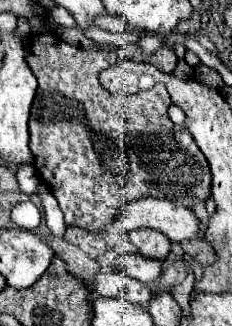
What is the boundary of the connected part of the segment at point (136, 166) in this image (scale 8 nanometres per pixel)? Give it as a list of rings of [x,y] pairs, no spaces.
[[[47,31],[45,35],[31,37],[25,61],[33,71],[33,75],[37,77],[39,87],[35,93],[35,103],[31,105],[29,147],[35,155],[35,169],[41,175],[41,179],[49,183],[53,195],[57,197],[67,225],[81,225],[83,229],[109,229],[113,213],[117,213],[117,209],[121,209],[125,201],[133,201],[145,195],[169,197],[171,201],[185,207],[193,207],[197,201],[207,201],[211,197],[209,163],[205,155],[199,151],[193,135],[185,127],[177,127],[169,119],[167,105],[171,103],[171,99],[165,85],[157,83],[147,91],[139,91],[127,97],[115,97],[99,83],[99,73],[103,69],[115,65],[121,57],[141,53],[143,51],[139,49],[137,43],[115,51],[97,51],[69,45],[51,31]]]

